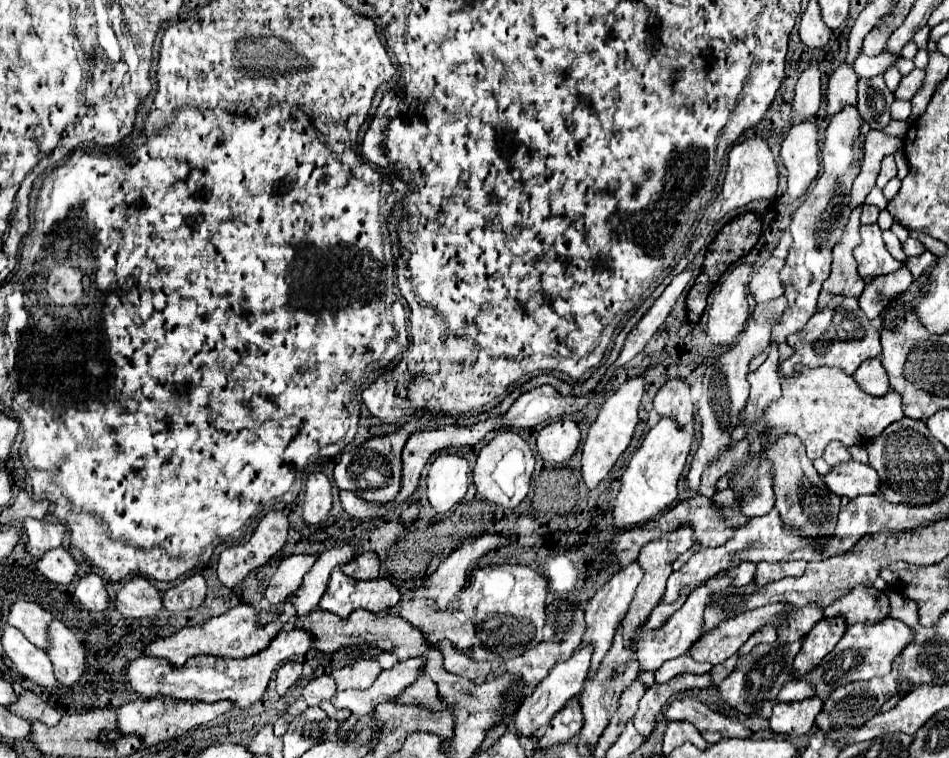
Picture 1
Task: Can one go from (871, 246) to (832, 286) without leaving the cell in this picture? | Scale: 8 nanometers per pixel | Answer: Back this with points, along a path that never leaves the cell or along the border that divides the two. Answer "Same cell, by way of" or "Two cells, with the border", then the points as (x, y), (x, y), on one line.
Two cells, with the border (860, 225), (862, 242), (855, 248), (853, 256), (857, 261), (857, 272), (864, 279)

